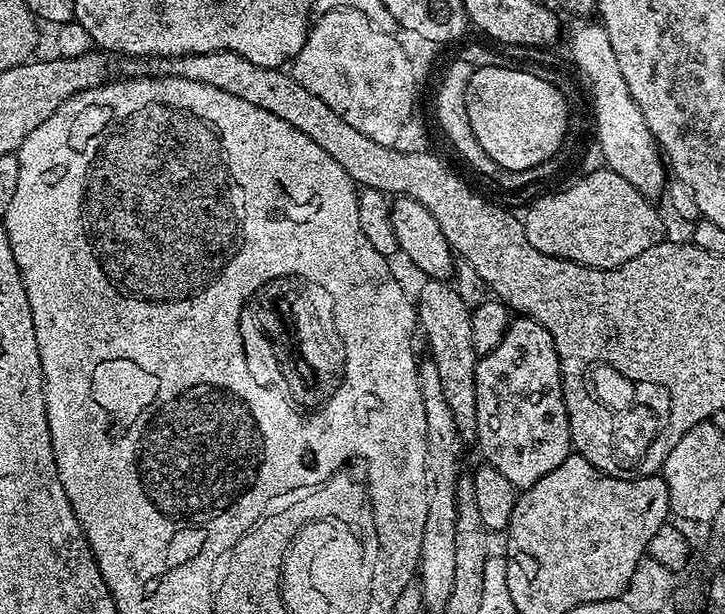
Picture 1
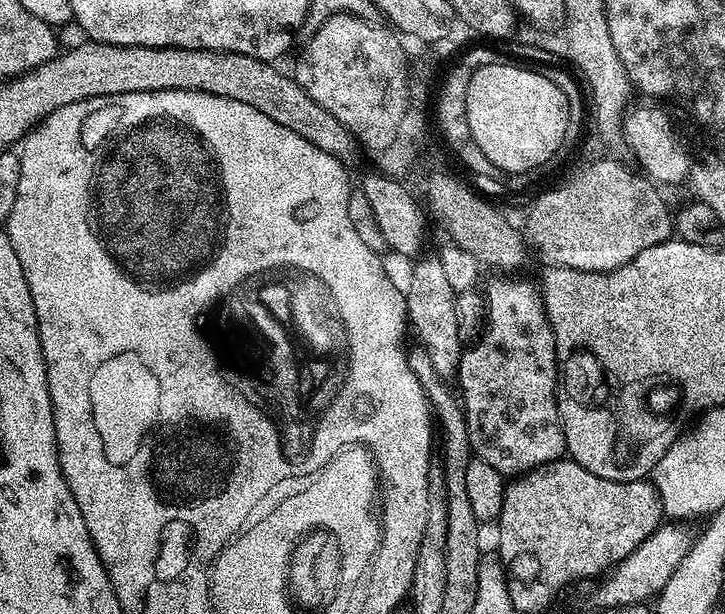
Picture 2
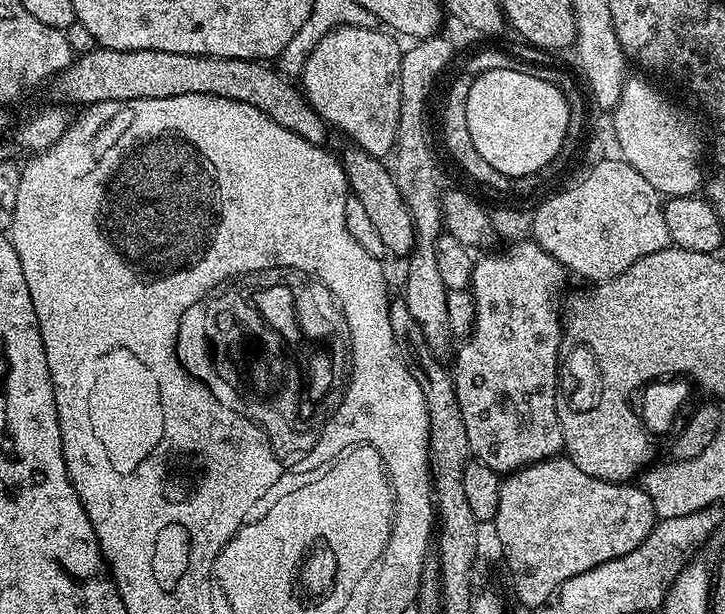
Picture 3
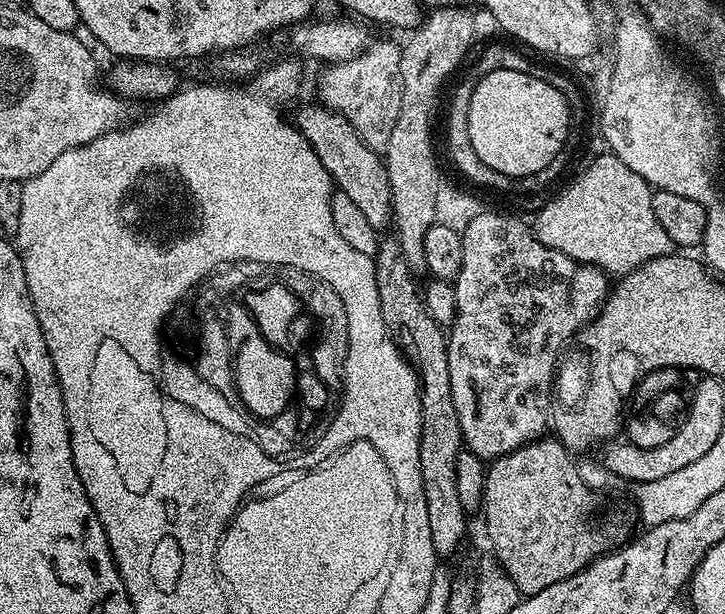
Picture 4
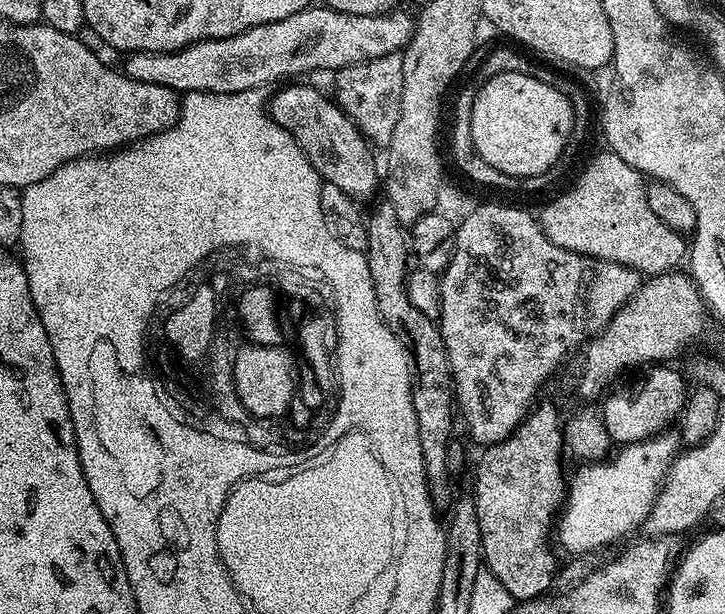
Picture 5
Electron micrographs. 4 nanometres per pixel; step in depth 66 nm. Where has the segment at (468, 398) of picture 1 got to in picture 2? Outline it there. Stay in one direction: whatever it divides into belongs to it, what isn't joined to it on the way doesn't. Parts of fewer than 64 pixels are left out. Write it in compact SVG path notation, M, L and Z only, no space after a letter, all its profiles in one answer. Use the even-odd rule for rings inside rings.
M439 258L415 261L412 268L412 277L408 280L408 288L404 292L404 301L408 307L408 323L411 331L416 331L424 352L428 355L428 364L437 372L439 379L448 382L455 377L460 370L460 358L462 345L458 334L458 314L456 313L457 294L442 270L442 262Z

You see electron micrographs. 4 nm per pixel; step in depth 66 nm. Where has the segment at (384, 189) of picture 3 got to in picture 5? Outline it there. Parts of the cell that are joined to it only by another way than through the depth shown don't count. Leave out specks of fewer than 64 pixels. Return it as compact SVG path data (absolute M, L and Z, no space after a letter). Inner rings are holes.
M288 82L276 97L270 100L270 115L278 126L285 128L288 133L296 138L300 143L300 149L310 158L314 170L320 175L321 181L330 182L338 186L338 190L346 190L346 194L357 202L364 202L367 196L372 195L376 188L378 190L378 180L376 184L376 160L372 157L373 145L365 140L360 133L356 123L342 111L340 105L336 103L331 95L323 96L316 88L311 88L304 82Z

